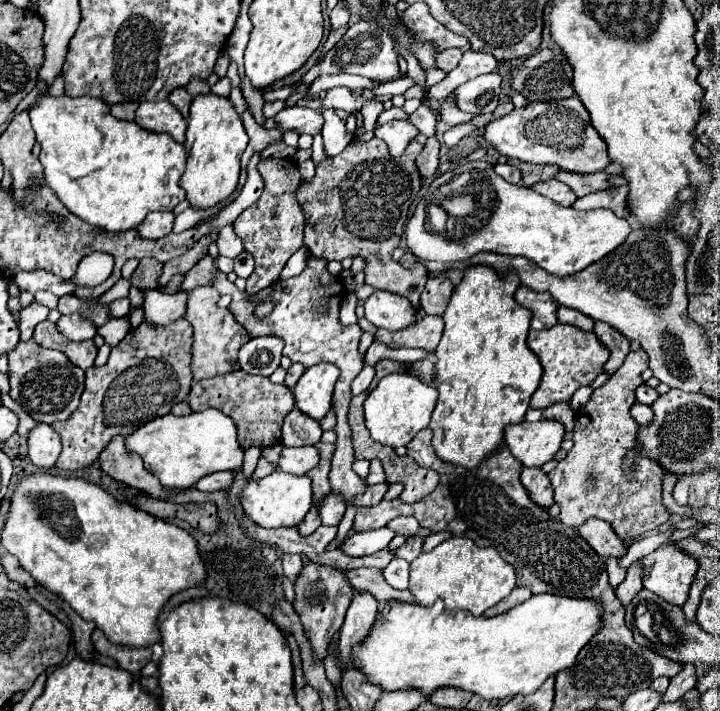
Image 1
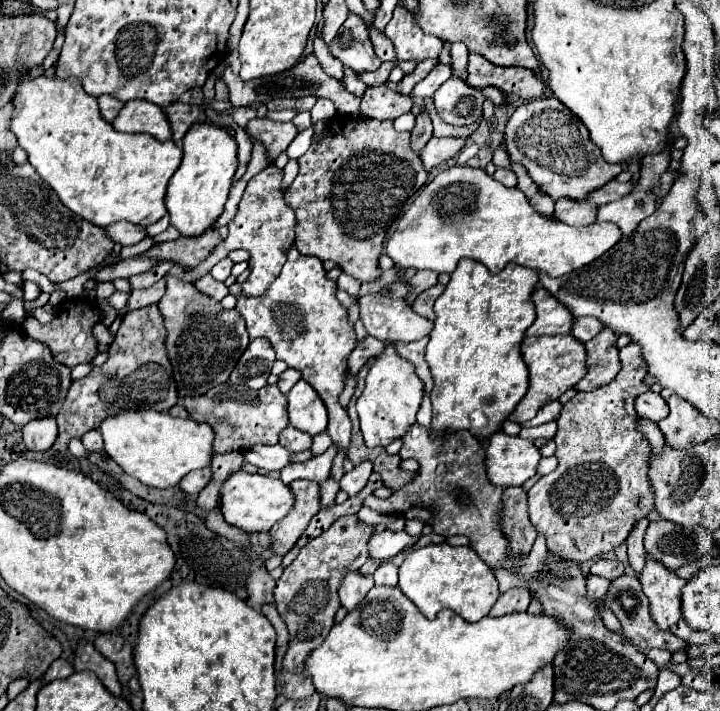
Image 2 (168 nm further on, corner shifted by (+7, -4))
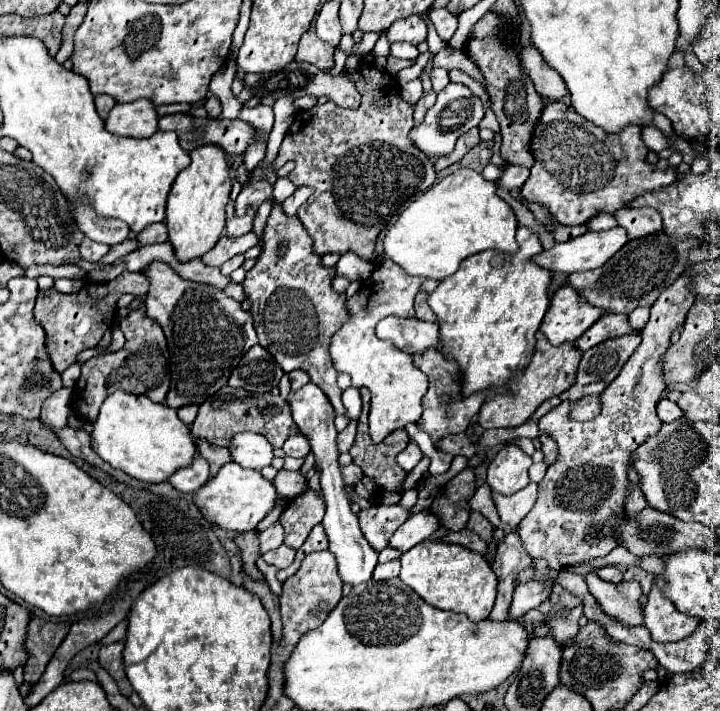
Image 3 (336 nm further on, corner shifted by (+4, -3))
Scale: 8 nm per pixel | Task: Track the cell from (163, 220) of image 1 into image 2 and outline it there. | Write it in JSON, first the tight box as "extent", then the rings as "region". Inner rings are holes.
{"extent":[105,221,145,245],"region":[[[129,221],[111,223],[111,227],[105,229],[105,235],[109,235],[119,245],[135,245],[141,239],[145,239],[145,227],[129,223]]]}

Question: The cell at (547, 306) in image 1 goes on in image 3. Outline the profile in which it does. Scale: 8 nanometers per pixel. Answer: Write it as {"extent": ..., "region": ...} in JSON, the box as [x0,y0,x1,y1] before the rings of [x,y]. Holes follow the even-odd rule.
{"extent":[540,286,604,344],"region":[[[562,286],[552,294],[550,308],[540,324],[540,332],[550,340],[550,344],[560,342],[574,342],[584,334],[600,316],[604,310],[588,304],[582,300],[576,290],[570,286]]]}

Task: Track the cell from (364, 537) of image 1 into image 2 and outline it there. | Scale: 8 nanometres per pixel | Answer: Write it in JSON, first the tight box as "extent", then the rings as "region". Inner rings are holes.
{"extent":[369,531,417,559],"region":[[[381,531],[369,541],[369,555],[373,559],[393,559],[399,553],[407,551],[417,543],[417,537],[411,537],[405,531]]]}

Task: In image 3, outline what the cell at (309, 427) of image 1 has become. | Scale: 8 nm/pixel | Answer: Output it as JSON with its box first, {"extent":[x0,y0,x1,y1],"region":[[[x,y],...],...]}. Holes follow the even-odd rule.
{"extent":[282,434,310,458],"region":[[[294,434],[292,438],[288,438],[282,446],[282,450],[286,452],[286,456],[294,456],[294,458],[304,458],[310,452],[308,440],[302,434]]]}

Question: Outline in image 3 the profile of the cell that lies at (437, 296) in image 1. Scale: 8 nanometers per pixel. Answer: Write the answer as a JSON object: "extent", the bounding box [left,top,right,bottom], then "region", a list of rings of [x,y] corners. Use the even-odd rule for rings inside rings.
{"extent":[416,292,436,322],"region":[[[420,292],[418,296],[416,296],[416,318],[420,318],[420,320],[426,320],[426,322],[436,322],[436,314],[430,310],[430,306],[428,306],[428,292]]]}

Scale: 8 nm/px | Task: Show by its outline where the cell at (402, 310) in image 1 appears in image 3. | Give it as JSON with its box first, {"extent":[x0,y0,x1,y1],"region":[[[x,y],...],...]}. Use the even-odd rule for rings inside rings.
{"extent":[376,316,438,354],"region":[[[386,316],[376,324],[376,336],[394,342],[394,346],[406,354],[416,354],[438,346],[438,324],[418,318]]]}

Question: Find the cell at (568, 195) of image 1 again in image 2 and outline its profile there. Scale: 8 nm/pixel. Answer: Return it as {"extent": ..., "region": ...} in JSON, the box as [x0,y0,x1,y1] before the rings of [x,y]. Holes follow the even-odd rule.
{"extent":[555,199,597,227],"region":[[[557,199],[555,201],[555,217],[565,225],[585,227],[597,221],[597,207],[587,201],[571,201],[571,199]]]}

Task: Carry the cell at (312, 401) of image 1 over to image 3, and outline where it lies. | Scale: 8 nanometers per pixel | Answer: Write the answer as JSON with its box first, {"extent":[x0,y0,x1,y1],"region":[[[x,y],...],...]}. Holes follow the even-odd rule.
{"extent":[290,382,378,586],"region":[[[308,382],[306,386],[302,386],[300,390],[296,390],[290,398],[290,408],[292,408],[292,418],[298,426],[298,430],[310,440],[312,452],[316,456],[316,468],[320,472],[320,488],[322,488],[322,500],[326,504],[326,514],[322,520],[322,526],[326,530],[328,536],[328,550],[336,556],[338,562],[338,574],[342,578],[344,584],[350,586],[358,586],[362,582],[368,582],[372,578],[372,572],[376,568],[378,562],[378,554],[372,550],[372,546],[368,546],[366,538],[362,536],[360,528],[358,528],[358,518],[356,514],[350,510],[348,498],[346,498],[346,484],[342,480],[342,472],[340,472],[340,464],[338,464],[338,446],[336,446],[336,428],[334,428],[334,408],[328,402],[326,394],[312,382]]]}

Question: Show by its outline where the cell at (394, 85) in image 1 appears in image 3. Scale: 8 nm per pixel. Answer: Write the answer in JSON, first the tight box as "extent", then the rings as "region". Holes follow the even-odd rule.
{"extent":[430,68,450,92],"region":[[[434,68],[434,70],[430,72],[430,78],[432,78],[432,88],[434,88],[434,92],[440,92],[440,90],[446,88],[448,82],[450,82],[446,68]]]}

